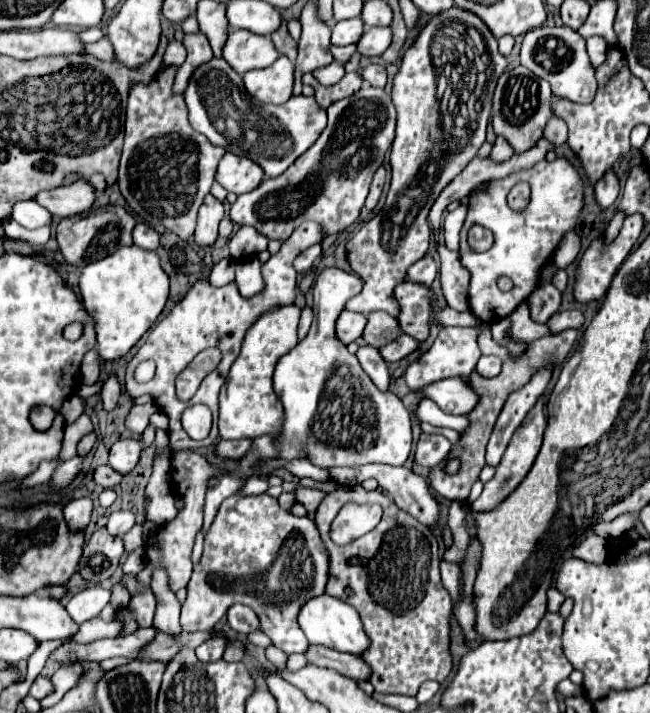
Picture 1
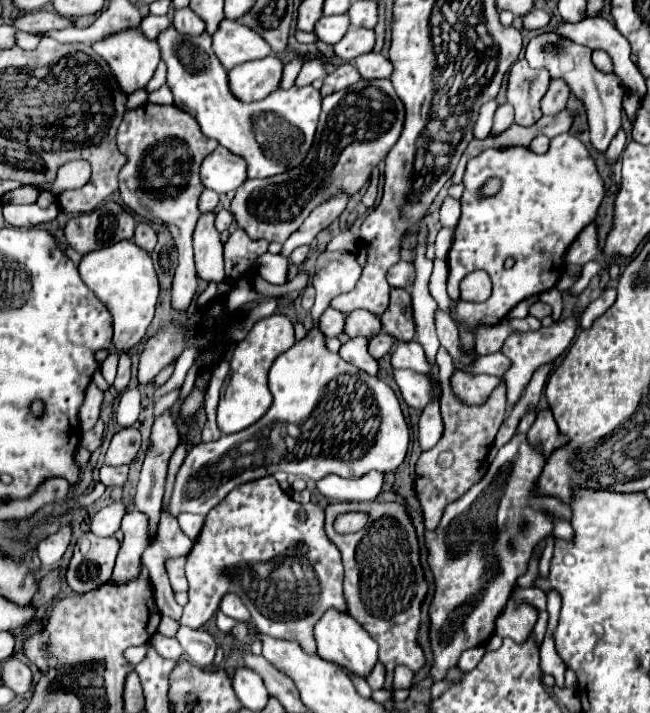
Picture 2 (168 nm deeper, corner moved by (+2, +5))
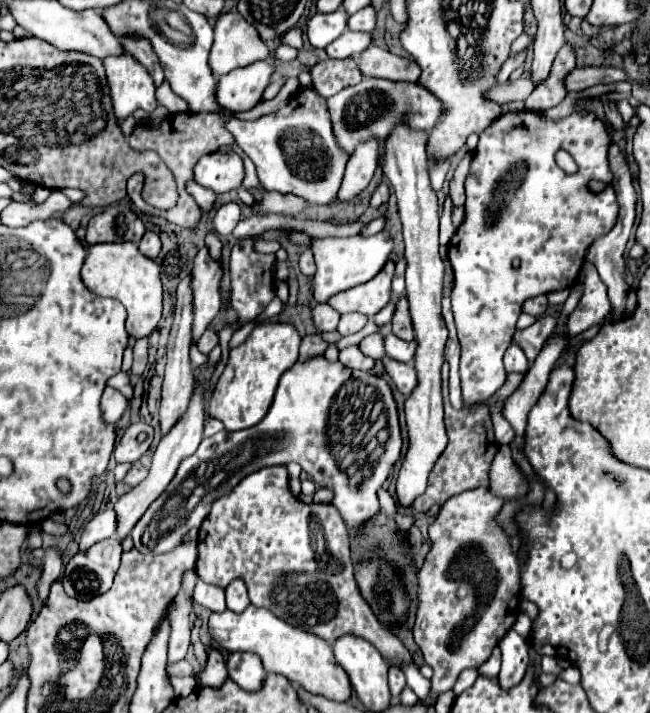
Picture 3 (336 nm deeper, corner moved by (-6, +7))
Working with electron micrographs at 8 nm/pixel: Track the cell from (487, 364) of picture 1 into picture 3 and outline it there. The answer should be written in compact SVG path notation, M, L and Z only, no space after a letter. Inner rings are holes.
M512 344L506 354L504 354L504 366L506 372L526 372L528 370L528 360L524 356L524 352L520 350L520 346Z

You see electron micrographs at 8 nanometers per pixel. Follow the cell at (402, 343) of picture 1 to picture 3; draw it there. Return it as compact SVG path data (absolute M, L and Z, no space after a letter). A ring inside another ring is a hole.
M370 334L370 336L366 336L366 338L358 344L358 348L360 348L366 356L370 356L370 358L374 358L374 360L380 360L380 358L384 356L384 340L382 340L382 334Z

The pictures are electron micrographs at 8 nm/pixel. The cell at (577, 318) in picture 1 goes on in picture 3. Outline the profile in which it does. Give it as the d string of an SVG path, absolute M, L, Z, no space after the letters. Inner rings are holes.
M536 296L536 298L528 298L528 300L524 302L522 310L524 310L526 314L532 314L532 316L536 316L536 318L538 318L538 316L542 316L542 314L544 314L546 306L548 306L546 296Z

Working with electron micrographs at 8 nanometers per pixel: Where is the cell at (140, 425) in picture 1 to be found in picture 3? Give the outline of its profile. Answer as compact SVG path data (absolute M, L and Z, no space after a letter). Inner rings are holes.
M208 328L208 330L202 334L202 338L198 340L198 350L200 350L200 352L204 352L204 354L208 354L216 344L218 344L216 328Z

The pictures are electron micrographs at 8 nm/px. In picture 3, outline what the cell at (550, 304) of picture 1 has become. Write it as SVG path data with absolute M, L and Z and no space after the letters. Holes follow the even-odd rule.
M540 316L530 328L516 330L514 342L526 352L530 364L532 364L532 362L536 360L536 356L540 354L544 342L546 342L548 336L552 334L554 326L556 326L556 318L552 318L552 316Z

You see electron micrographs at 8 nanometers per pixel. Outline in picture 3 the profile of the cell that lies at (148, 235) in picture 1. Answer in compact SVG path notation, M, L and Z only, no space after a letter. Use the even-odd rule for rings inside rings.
M146 232L146 234L142 236L142 240L140 240L138 246L140 246L140 252L142 252L144 256L156 258L158 252L160 252L160 238L158 238L158 234L154 234L154 232Z

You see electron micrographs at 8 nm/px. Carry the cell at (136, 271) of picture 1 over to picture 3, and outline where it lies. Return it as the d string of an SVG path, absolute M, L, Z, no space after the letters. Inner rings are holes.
M120 242L120 244L92 244L88 246L88 254L82 266L82 282L84 286L106 298L114 298L124 304L128 312L126 330L132 338L148 336L162 318L162 282L160 268L154 260L140 254L138 244Z

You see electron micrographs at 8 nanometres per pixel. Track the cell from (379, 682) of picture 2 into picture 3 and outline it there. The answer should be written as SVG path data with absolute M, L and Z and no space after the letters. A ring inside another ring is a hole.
M392 666L388 680L390 680L390 692L392 692L392 696L400 696L400 692L402 692L404 686L406 686L406 678L404 678L402 670L396 668L396 666Z

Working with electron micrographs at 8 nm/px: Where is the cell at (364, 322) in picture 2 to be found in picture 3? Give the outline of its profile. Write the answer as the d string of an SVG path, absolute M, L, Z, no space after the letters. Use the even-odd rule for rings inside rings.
M354 312L354 314L344 314L344 316L340 316L340 322L338 322L338 328L336 328L336 330L338 330L342 336L348 336L348 334L354 334L354 332L362 330L366 322L368 322L368 318L366 318L364 314L358 314L358 312Z

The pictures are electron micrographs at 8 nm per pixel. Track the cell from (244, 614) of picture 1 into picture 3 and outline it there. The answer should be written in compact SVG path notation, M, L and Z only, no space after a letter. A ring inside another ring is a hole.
M240 578L232 580L232 582L226 586L226 606L228 606L228 610L240 612L240 610L244 610L248 604L250 604L250 600L248 600L248 594L246 594L246 584L244 584L244 580L240 580Z

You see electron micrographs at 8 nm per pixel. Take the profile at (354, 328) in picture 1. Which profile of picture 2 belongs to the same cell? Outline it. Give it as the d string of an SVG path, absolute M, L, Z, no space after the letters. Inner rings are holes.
M328 308L322 318L320 318L320 330L328 336L328 338L336 338L344 332L344 314L334 310L334 308Z

